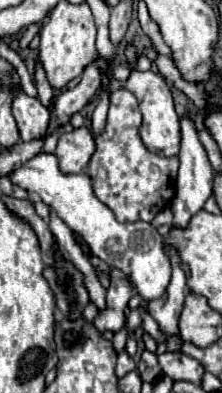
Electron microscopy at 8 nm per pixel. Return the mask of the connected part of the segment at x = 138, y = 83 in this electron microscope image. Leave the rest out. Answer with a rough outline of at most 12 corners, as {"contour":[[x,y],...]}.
{"contour":[[132,71],[112,89],[136,95],[140,137],[162,157],[180,151],[170,87],[154,71]]}

